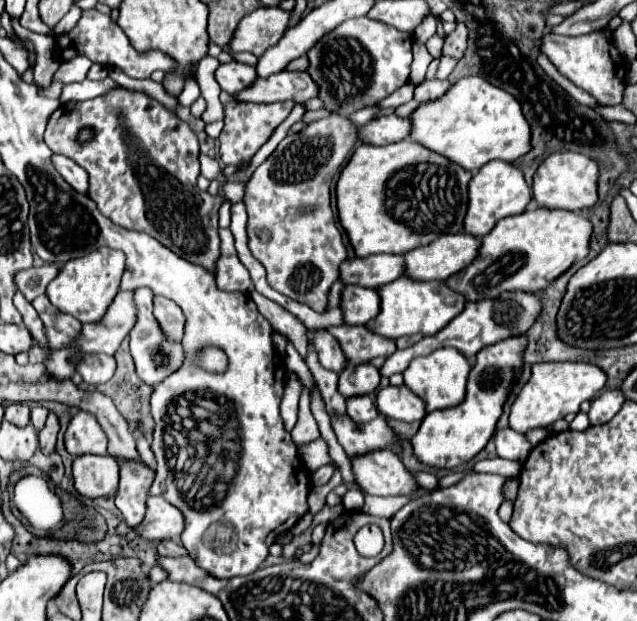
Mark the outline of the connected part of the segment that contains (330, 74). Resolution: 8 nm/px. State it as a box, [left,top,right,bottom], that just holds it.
[306,17,412,115]

